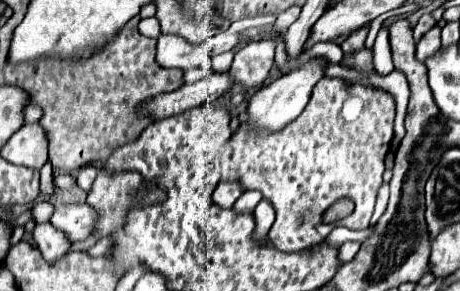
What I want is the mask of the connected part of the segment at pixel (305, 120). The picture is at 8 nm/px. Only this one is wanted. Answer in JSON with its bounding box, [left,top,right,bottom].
[221,77,395,253]

